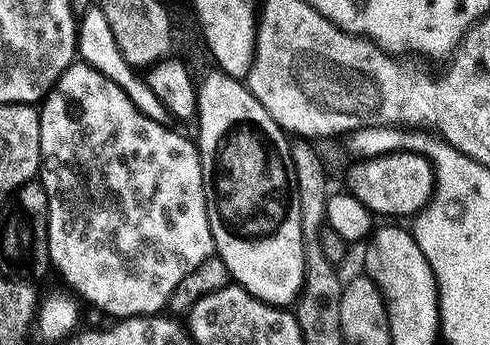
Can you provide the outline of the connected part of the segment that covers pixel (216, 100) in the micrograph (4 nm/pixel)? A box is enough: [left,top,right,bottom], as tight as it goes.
[196,69,292,154]

